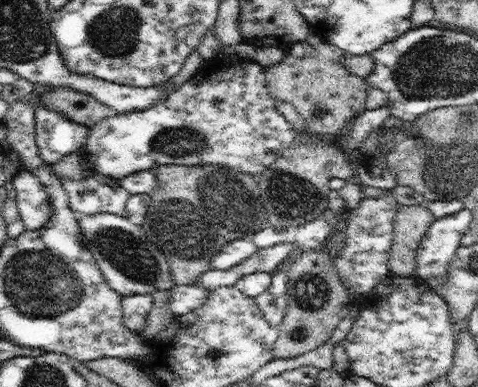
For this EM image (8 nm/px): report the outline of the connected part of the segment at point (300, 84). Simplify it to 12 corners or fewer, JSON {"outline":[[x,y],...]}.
{"outline":[[314,34],[313,56],[265,68],[270,95],[310,134],[343,133],[370,82],[348,52]]}

